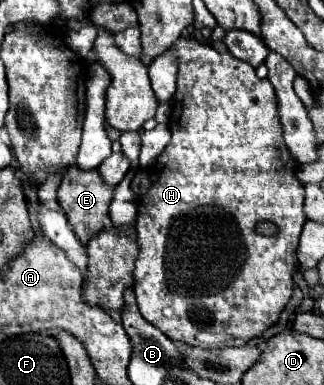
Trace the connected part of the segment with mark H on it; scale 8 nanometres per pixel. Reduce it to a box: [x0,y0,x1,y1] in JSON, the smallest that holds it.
[134,39,306,347]

